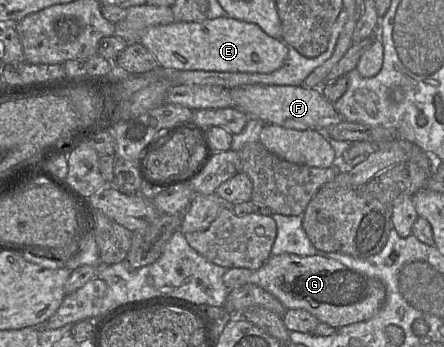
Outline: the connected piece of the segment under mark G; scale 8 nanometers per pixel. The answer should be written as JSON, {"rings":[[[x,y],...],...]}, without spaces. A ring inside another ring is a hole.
{"rings":[[[270,256],[259,269],[229,268],[223,275],[230,289],[255,284],[275,296],[286,309],[304,309],[336,329],[374,317],[386,299],[384,285],[375,278],[321,256]]]}

